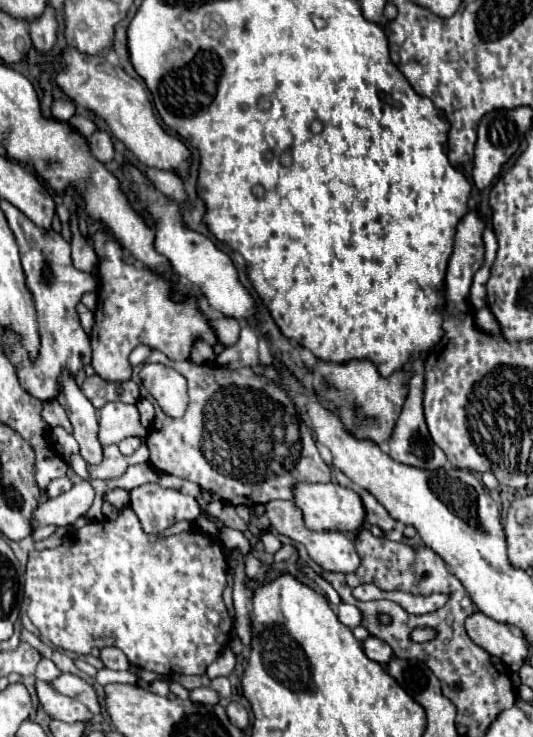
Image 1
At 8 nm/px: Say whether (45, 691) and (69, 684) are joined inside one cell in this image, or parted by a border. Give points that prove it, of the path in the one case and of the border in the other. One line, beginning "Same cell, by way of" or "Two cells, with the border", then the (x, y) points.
Two cells, with the border (52, 683), (52, 686), (60, 694), (79, 700), (93, 715)

